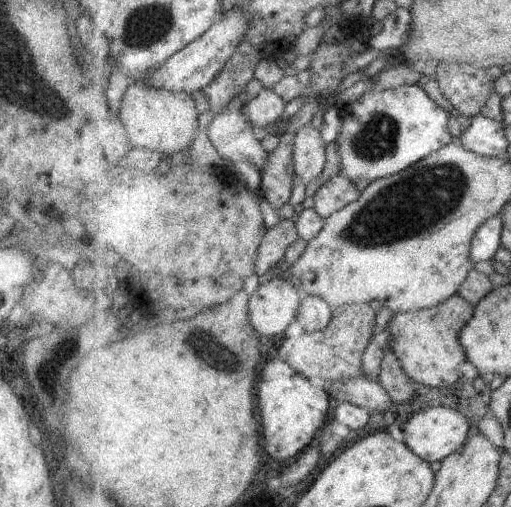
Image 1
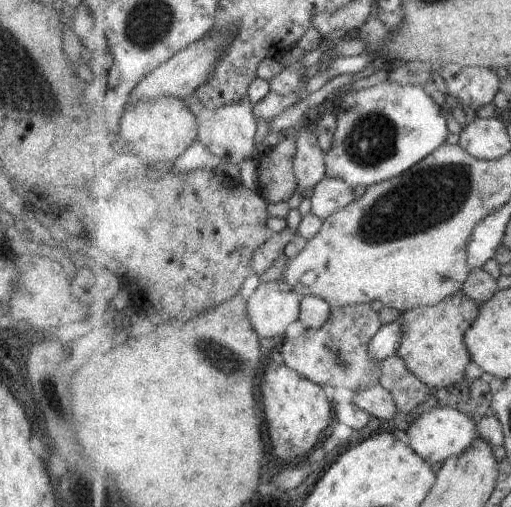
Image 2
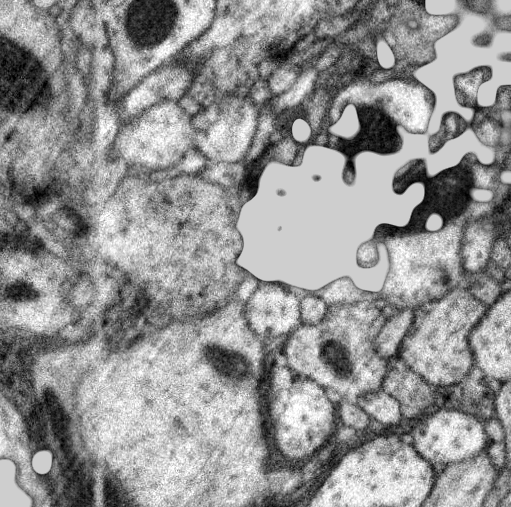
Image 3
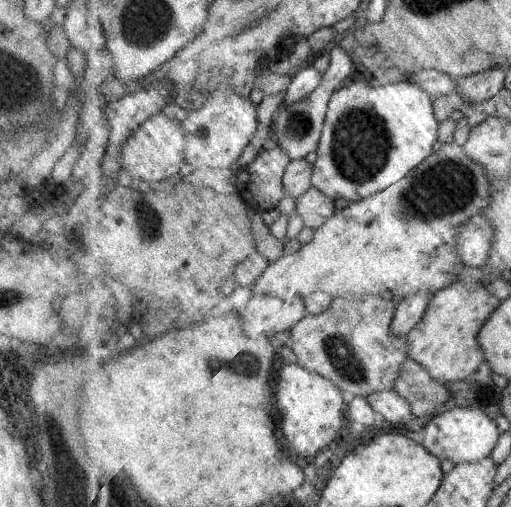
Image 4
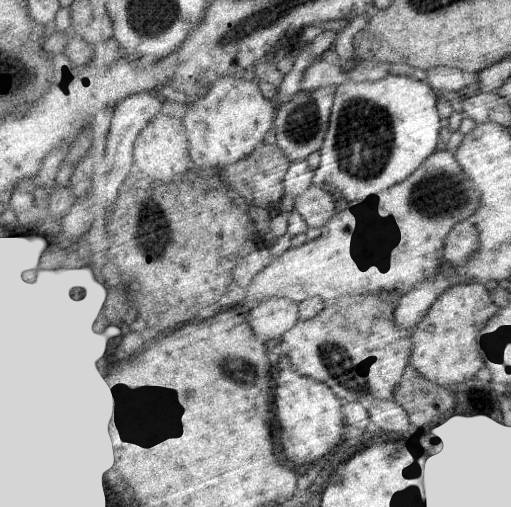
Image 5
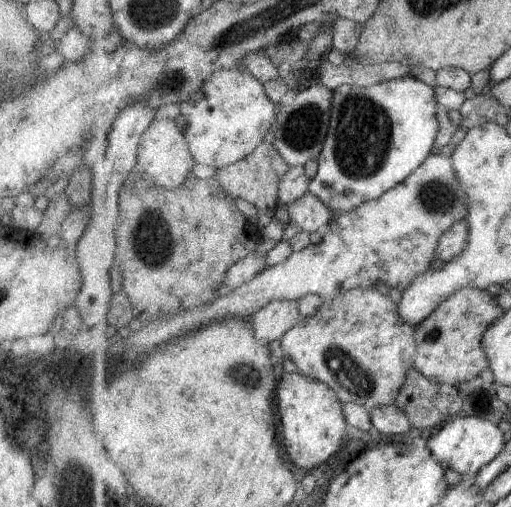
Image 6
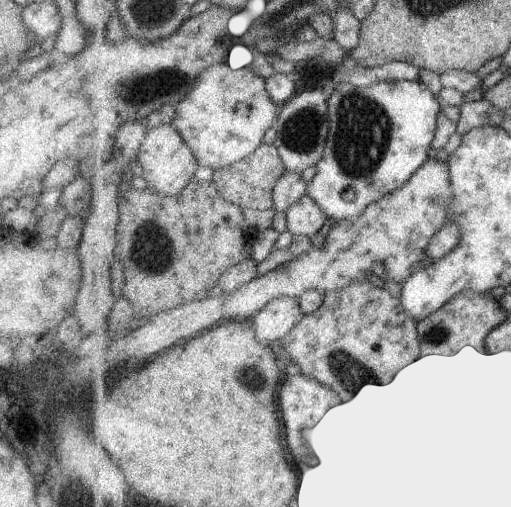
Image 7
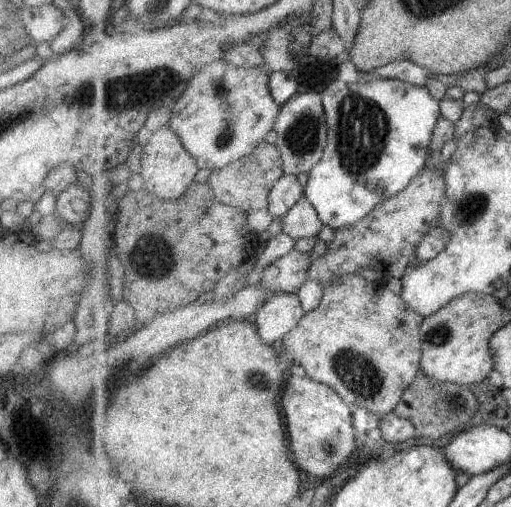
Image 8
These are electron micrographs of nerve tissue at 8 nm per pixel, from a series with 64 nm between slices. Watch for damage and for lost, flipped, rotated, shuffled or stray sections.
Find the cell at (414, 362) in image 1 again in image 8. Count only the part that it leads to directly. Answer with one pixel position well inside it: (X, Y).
(457, 348)

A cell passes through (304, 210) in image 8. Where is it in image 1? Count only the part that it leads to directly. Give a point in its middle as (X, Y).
(338, 193)

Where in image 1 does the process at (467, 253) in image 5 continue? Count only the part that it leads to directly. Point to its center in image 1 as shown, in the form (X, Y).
(488, 240)

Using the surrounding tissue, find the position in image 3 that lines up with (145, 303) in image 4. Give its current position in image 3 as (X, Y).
(150, 298)

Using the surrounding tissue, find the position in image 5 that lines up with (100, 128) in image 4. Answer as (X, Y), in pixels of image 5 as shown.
(105, 123)

